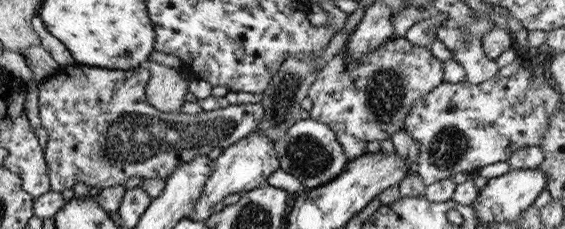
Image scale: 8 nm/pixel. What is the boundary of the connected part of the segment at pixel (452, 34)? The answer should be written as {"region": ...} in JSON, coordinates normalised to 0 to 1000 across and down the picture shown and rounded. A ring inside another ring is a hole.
{"region":[[[802,109],[770,127],[770,162],[802,236],[823,314],[825,367],[850,367],[881,314],[876,266],[857,245],[850,179],[832,166]]]}

